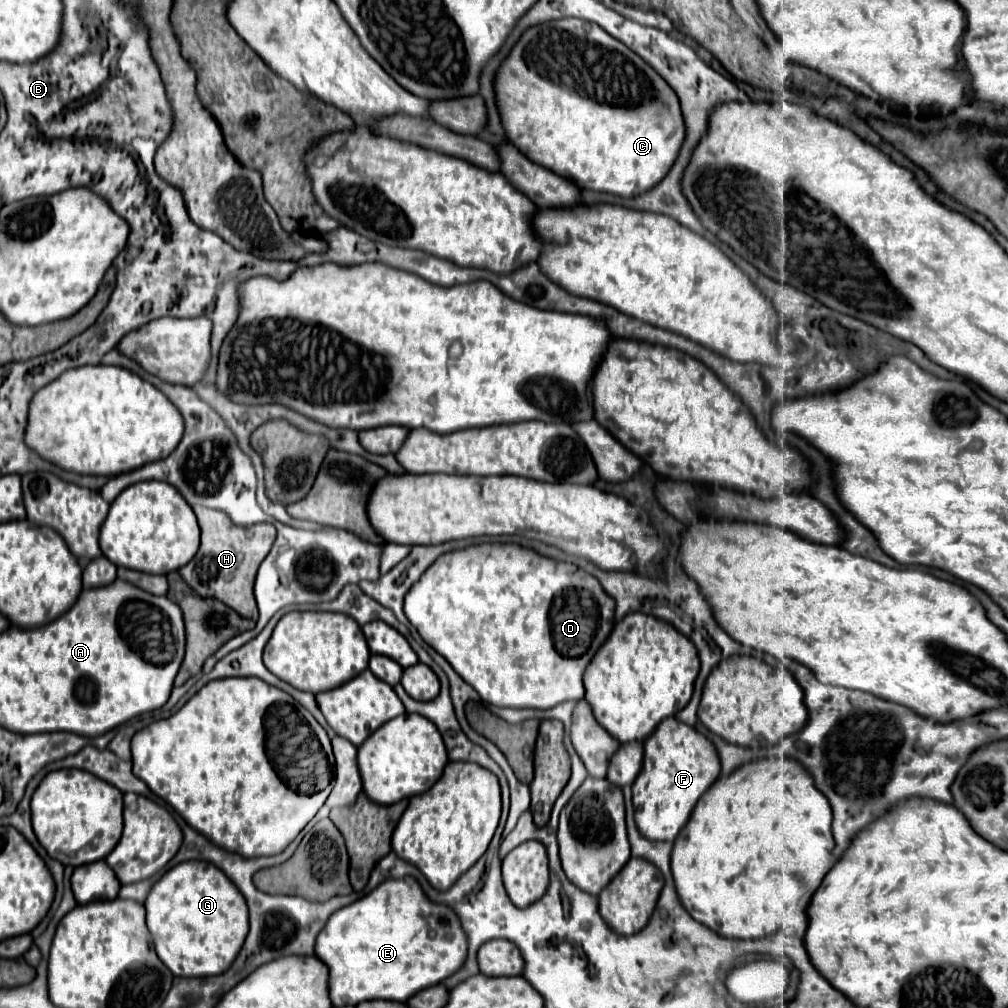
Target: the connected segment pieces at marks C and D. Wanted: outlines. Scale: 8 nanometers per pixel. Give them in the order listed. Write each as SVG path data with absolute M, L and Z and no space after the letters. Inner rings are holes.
M561 18L561 20L543 22L539 26L527 28L521 34L521 38L513 44L507 58L501 62L501 66L495 74L495 80L493 80L493 90L495 90L495 102L497 102L499 116L501 116L501 124L503 124L503 130L505 130L505 136L509 138L509 142L515 144L529 160L553 170L555 174L567 178L569 182L575 182L577 188L611 192L611 194L619 194L623 198L639 196L639 194L651 190L651 186L655 186L655 182L659 182L659 178L663 178L663 174L667 174L667 170L671 168L671 162L675 162L677 152L685 138L685 122L681 116L681 106L679 106L677 94L669 88L669 84L663 78L659 78L659 74L655 74L655 70L651 66L647 66L647 62L643 62L643 58L639 58L635 52L631 52L627 46L623 46L623 42L609 36L601 26L595 26L593 22L587 22L587 20Z
M473 544L473 546L461 548L461 550L453 550L453 552L443 554L439 560L435 560L427 568L427 572L419 578L419 582L405 596L405 614L407 614L409 622L417 628L419 636L431 648L435 648L439 654L443 654L443 658L447 662L451 662L455 672L461 674L461 678L479 692L483 702L493 704L493 706L507 706L507 708L547 710L547 708L553 708L553 706L557 706L561 702L581 700L583 698L583 694L585 694L583 672L585 672L589 660L593 658L593 654L597 652L597 648L607 640L609 632L613 630L615 602L599 586L597 578L589 576L587 572L583 572L579 566L575 566L571 562L559 562L559 560L541 556L535 550L523 548L519 544Z

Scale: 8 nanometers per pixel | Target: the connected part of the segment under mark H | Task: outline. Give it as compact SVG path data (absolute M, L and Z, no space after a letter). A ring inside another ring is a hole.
M193 506L193 510L197 514L201 528L201 546L199 552L193 556L193 560L179 570L179 574L197 594L205 598L217 598L235 612L239 612L243 618L257 620L253 582L259 564L265 560L275 542L275 526L253 524L249 528L243 528L235 526L231 518L227 518L227 514L219 510L205 506Z

